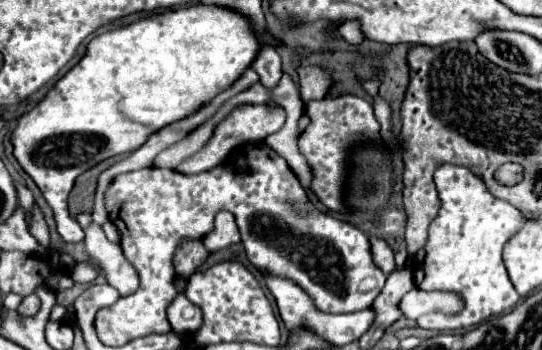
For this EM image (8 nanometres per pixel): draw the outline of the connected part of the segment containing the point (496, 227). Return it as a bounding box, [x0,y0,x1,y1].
[416,164,524,330]

